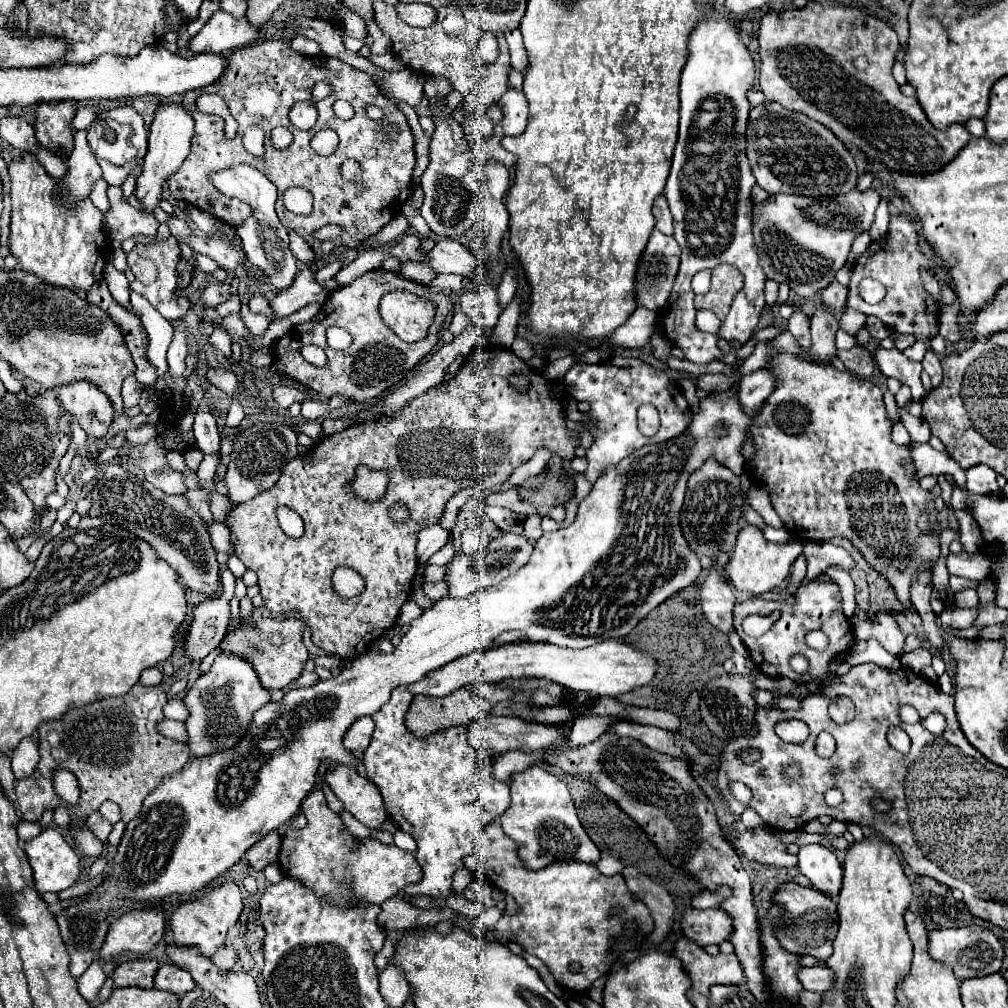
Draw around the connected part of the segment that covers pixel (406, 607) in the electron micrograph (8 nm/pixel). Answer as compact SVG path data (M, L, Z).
M409 598L405 604L403 604L403 608L401 608L401 612L399 612L399 618L397 618L397 624L411 624L411 620L415 620L417 616L421 616L421 608L415 604L415 600L413 598Z

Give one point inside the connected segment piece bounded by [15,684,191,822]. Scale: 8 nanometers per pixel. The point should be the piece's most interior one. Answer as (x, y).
(112, 747)

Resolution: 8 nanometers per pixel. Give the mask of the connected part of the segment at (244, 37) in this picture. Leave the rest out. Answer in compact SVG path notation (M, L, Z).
M215 12L207 24L203 24L201 32L197 32L187 50L191 54L199 52L219 52L225 54L243 44L253 44L259 38L259 30L253 28L247 18L233 18L227 12Z

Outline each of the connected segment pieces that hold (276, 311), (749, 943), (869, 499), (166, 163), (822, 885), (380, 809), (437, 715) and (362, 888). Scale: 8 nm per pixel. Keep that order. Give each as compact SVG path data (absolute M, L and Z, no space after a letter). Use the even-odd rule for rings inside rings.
M301 270L291 288L287 288L279 294L273 294L269 298L269 306L271 306L271 312L275 318L287 318L309 302L323 304L325 300L327 300L327 294L315 282L315 274L311 270Z
M609 732L587 746L545 756L545 762L559 766L571 776L595 780L597 788L603 794L615 800L635 822L643 826L643 830L655 842L663 856L667 856L675 866L697 876L707 890L715 890L721 884L729 884L733 888L733 896L719 906L733 918L735 930L731 934L731 942L745 970L747 986L759 1002L767 1004L765 978L761 972L759 924L751 896L751 882L739 854L725 838L715 818L711 800L699 788L699 784L687 770L687 764L679 758L655 752L633 738L619 738Z
M787 352L773 354L769 368L773 368L775 374L777 374L777 386L775 386L773 394L767 398L767 402L763 404L761 414L757 416L757 420L749 428L751 436L755 440L755 448L757 448L757 456L747 466L751 478L753 480L757 478L761 484L765 484L769 488L773 508L777 510L777 514L781 516L785 528L789 530L789 534L793 538L799 538L803 542L811 542L811 540L813 542L829 542L829 538L833 538L833 536L847 538L863 554L867 564L873 570L877 570L889 582L889 586L895 590L895 596L901 602L901 606L905 610L909 610L911 608L911 594L909 592L911 592L911 582L915 578L915 570L919 570L919 566L923 566L927 562L935 564L935 558L939 558L939 524L937 524L939 512L935 508L935 498L933 498L931 490L921 488L921 484L917 480L917 470L915 470L909 446L899 446L891 438L893 422L887 418L887 412L885 412L883 390L879 386L875 386L873 382L869 382L869 380L857 378L855 374L835 370L831 364L829 366L819 366L815 362L809 362L805 358L799 358L799 356L793 356L793 354L787 354ZM923 514L929 516L929 532L921 532L919 526L917 526L917 520Z
M163 104L157 110L155 120L149 130L149 148L147 148L147 156L143 158L143 172L137 176L137 186L135 186L135 196L143 204L141 210L145 214L153 216L155 208L163 200L161 194L163 194L165 180L171 174L175 174L175 170L179 170L183 160L187 158L189 148L191 148L191 138L193 138L193 124L195 122L191 114L181 104Z
M823 844L801 846L797 858L799 858L799 864L797 864L799 870L811 880L811 884L817 890L821 890L829 896L839 894L843 870L831 848L823 846Z
M339 764L325 774L325 782L343 802L345 810L349 810L367 828L381 830L389 820L379 788L373 782L361 778L353 768Z
M459 688L455 690L451 696L443 696L443 698L435 698L435 696L415 696L407 716L405 716L405 722L407 722L407 728L411 728L413 734L417 734L419 738L425 736L425 734L431 734L431 732L437 732L437 730L443 730L447 726L459 726L459 724L471 724L475 720L481 720L485 716L491 716L493 712L493 706L483 700L481 696L477 696L473 690L469 688Z
M321 790L309 792L301 804L301 812L307 818L307 826L301 830L285 830L279 864L287 876L299 878L305 886L315 888L321 898L331 898L339 904L357 900L381 904L393 898L407 884L415 884L423 878L423 868L415 854L399 850L395 844L385 846L375 838L367 838L353 850L355 838L345 830L339 814L329 810Z

